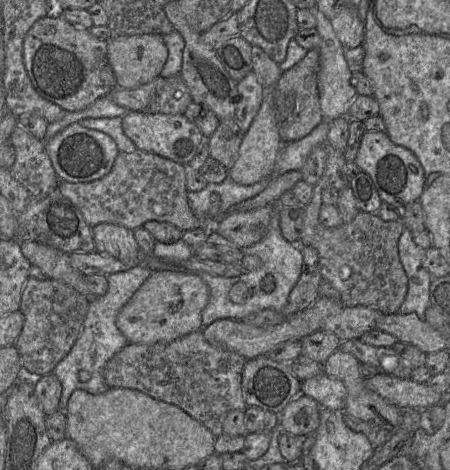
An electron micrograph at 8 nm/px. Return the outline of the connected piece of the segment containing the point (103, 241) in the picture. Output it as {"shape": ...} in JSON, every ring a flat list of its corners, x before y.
{"shape":[[111,223,92,227,95,251,107,253,123,263,140,261,142,253,133,231]]}

